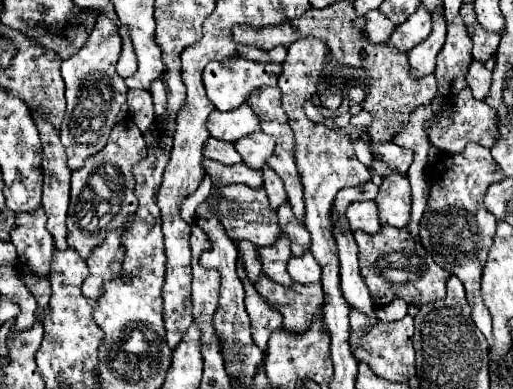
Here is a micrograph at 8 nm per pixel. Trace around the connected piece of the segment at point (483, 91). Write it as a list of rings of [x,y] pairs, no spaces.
[[[473,61],[469,67],[469,73],[467,73],[467,85],[473,91],[473,97],[485,99],[491,89],[491,71],[487,71],[483,67],[483,63]]]

